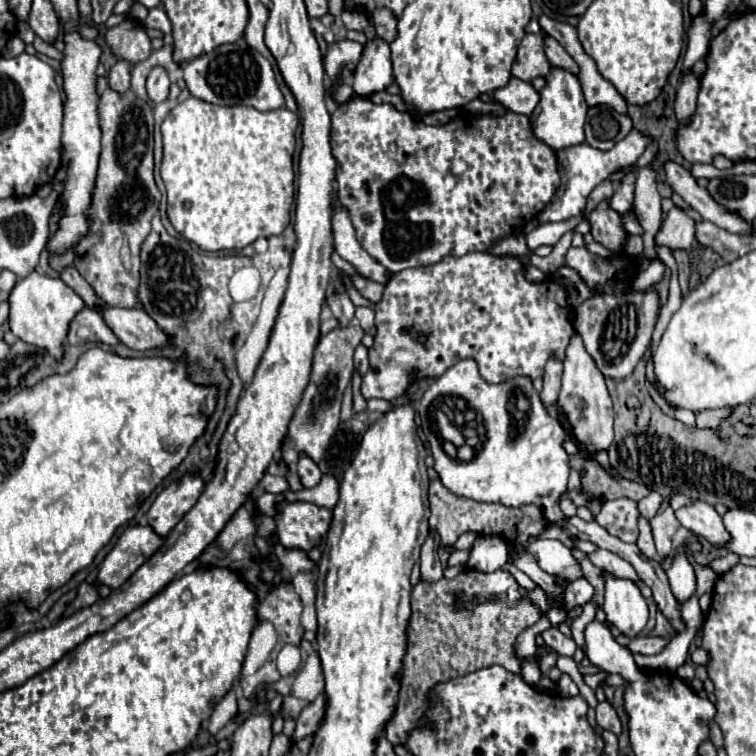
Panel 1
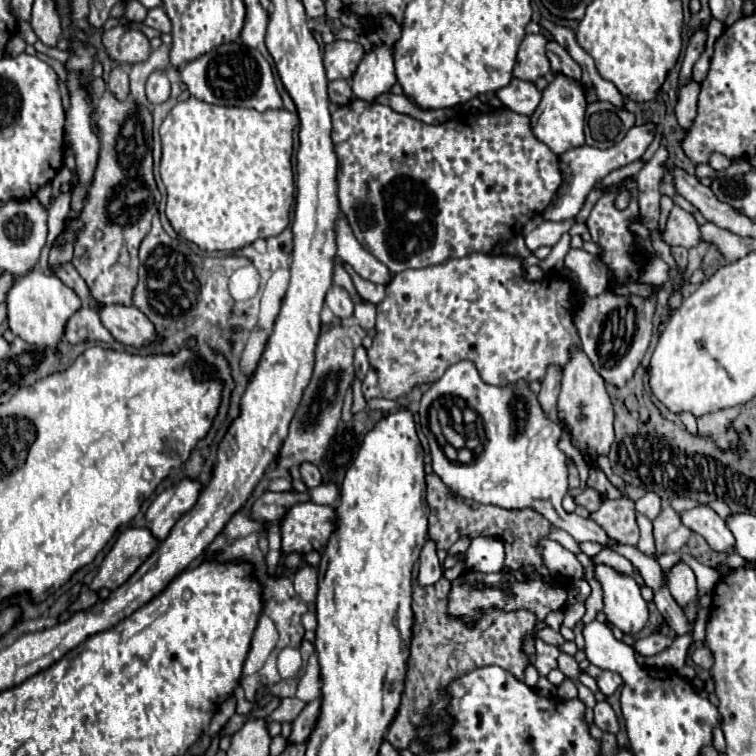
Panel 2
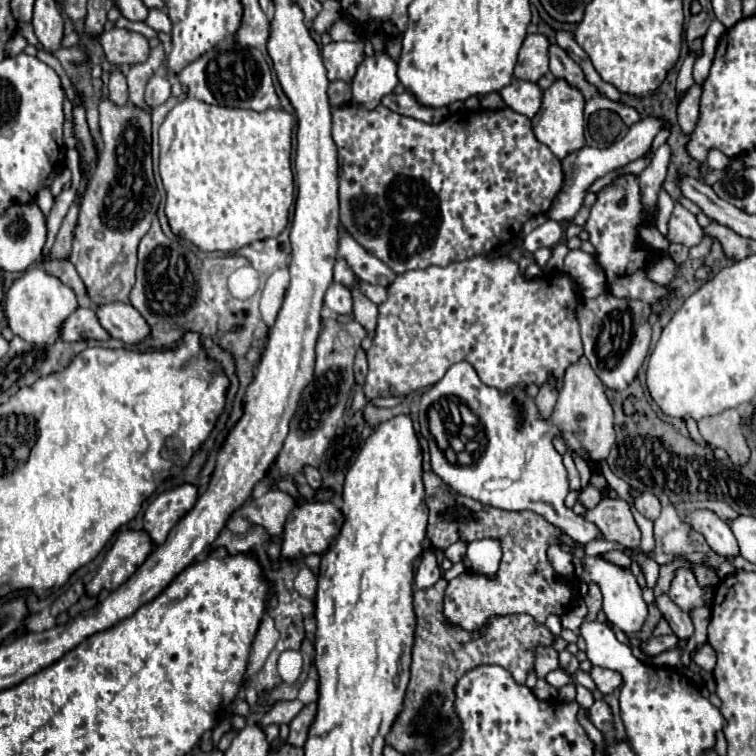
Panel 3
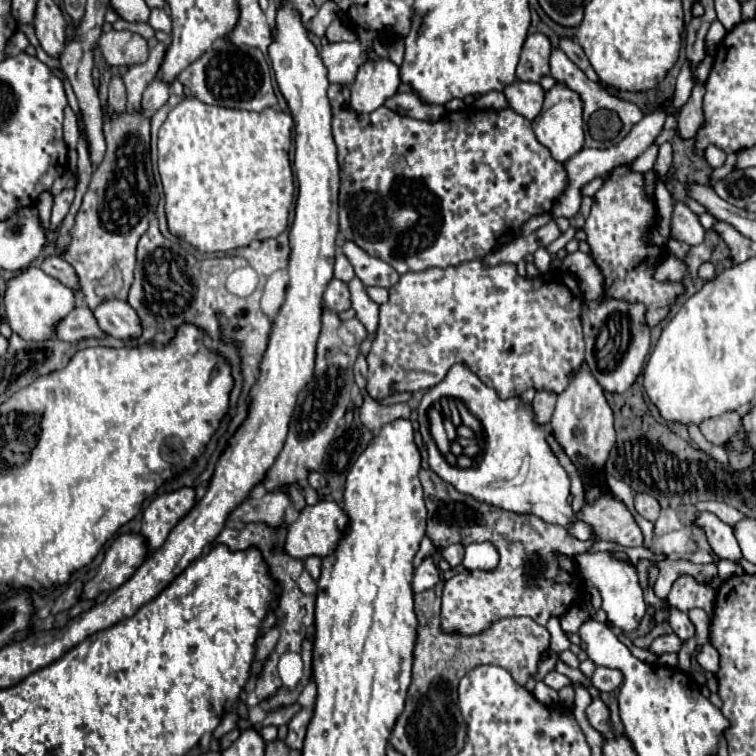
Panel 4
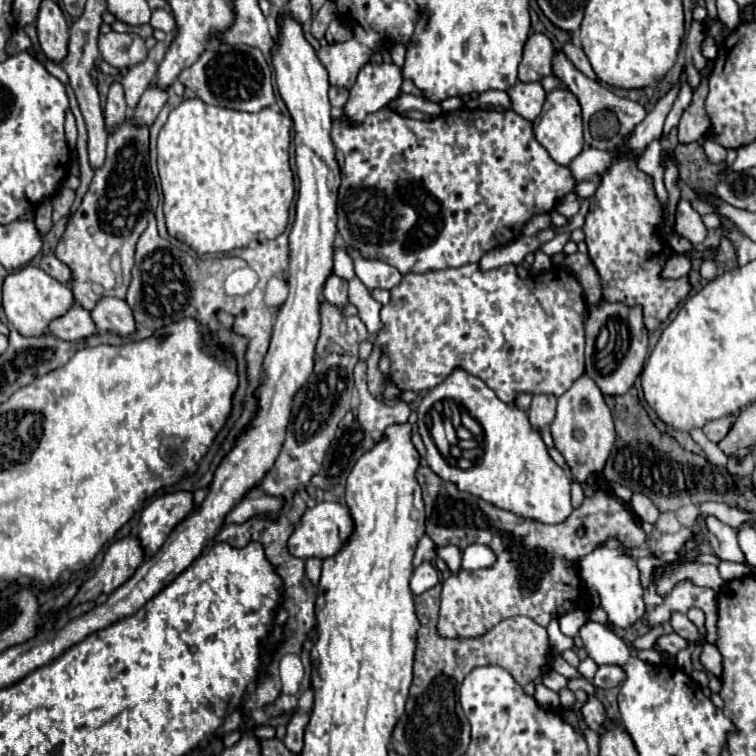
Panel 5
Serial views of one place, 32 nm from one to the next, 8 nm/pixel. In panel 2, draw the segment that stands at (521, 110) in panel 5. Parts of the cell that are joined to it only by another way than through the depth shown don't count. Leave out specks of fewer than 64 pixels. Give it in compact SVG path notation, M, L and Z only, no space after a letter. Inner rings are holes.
M512 78L508 86L496 92L496 96L506 108L524 116L532 116L532 112L540 104L540 90L532 82L524 82L518 78Z

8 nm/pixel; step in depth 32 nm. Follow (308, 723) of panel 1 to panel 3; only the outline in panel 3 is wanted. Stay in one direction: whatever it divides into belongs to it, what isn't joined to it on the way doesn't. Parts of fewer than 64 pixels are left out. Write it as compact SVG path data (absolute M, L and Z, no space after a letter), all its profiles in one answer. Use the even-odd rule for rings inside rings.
M316 702L304 706L300 714L290 722L290 736L286 742L292 746L304 746L308 738L308 728L314 722L314 716L316 716Z

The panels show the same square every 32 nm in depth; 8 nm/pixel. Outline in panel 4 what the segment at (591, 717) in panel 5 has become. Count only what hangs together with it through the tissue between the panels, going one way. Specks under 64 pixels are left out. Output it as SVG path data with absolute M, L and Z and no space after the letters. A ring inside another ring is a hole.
M592 700L592 704L586 708L586 716L590 720L590 724L606 738L612 736L612 728L610 728L610 710L602 700Z

